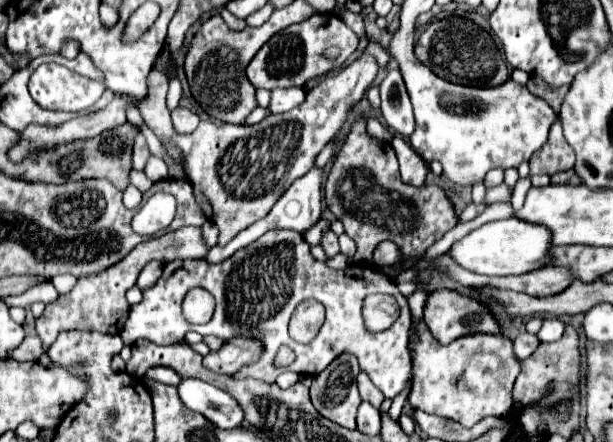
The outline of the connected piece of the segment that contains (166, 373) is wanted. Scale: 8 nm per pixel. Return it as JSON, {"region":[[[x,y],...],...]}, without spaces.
{"region":[[[154,366],[146,372],[146,376],[150,376],[152,380],[158,380],[158,382],[164,382],[164,384],[172,384],[172,386],[178,386],[178,382],[182,380],[172,368],[166,368],[166,366]]]}

